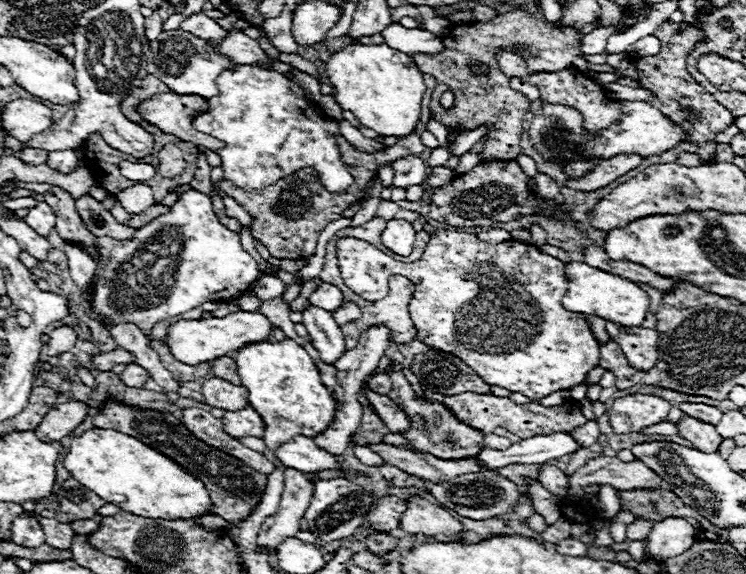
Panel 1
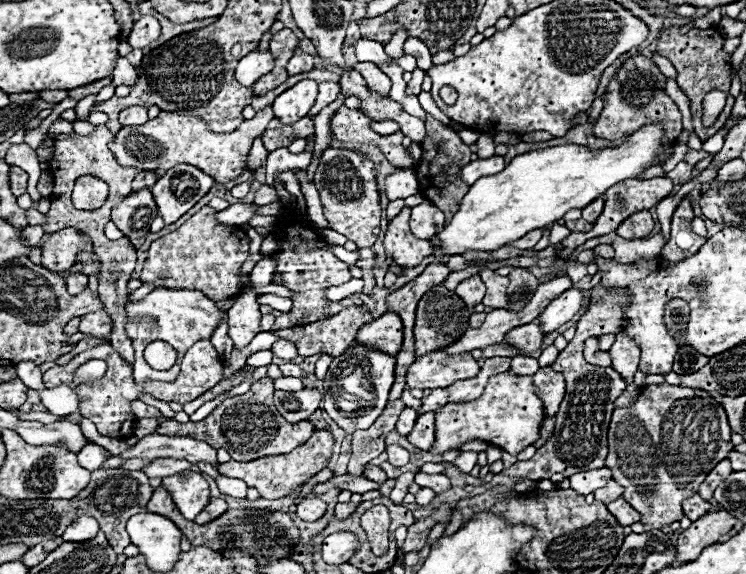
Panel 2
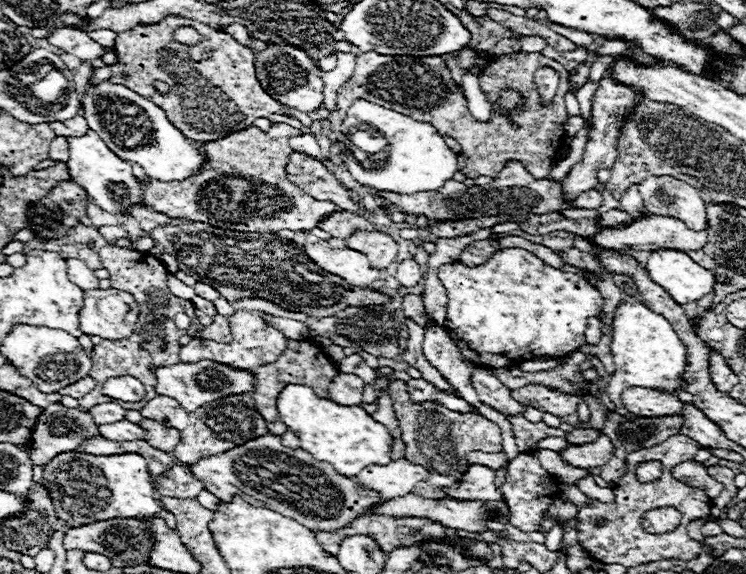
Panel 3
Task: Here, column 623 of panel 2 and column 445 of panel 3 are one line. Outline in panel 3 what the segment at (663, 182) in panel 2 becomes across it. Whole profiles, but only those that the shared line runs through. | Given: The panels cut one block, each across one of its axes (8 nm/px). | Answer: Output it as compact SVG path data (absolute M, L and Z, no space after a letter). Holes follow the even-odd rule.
M508 162L502 172L486 186L466 186L456 180L448 180L442 188L434 192L418 192L418 194L394 194L380 192L390 204L394 204L400 212L426 216L430 222L456 222L478 216L494 216L494 214L548 214L556 212L562 206L562 184L550 178L534 180L518 162Z

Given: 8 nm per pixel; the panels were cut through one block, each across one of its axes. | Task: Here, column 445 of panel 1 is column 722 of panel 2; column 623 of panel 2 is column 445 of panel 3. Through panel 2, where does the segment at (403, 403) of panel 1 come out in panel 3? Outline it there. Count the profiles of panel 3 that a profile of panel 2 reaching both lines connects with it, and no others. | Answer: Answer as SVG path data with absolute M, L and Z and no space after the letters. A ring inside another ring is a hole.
M396 380L390 382L390 396L394 414L400 422L402 430L402 442L406 444L406 460L412 460L412 464L424 464L424 468L430 470L430 476L426 482L420 482L412 492L424 498L450 498L444 496L438 488L452 486L460 474L466 472L466 452L482 451L497 453L502 451L502 430L498 424L486 420L480 414L460 414L452 412L440 404L412 404L406 394L406 382Z

